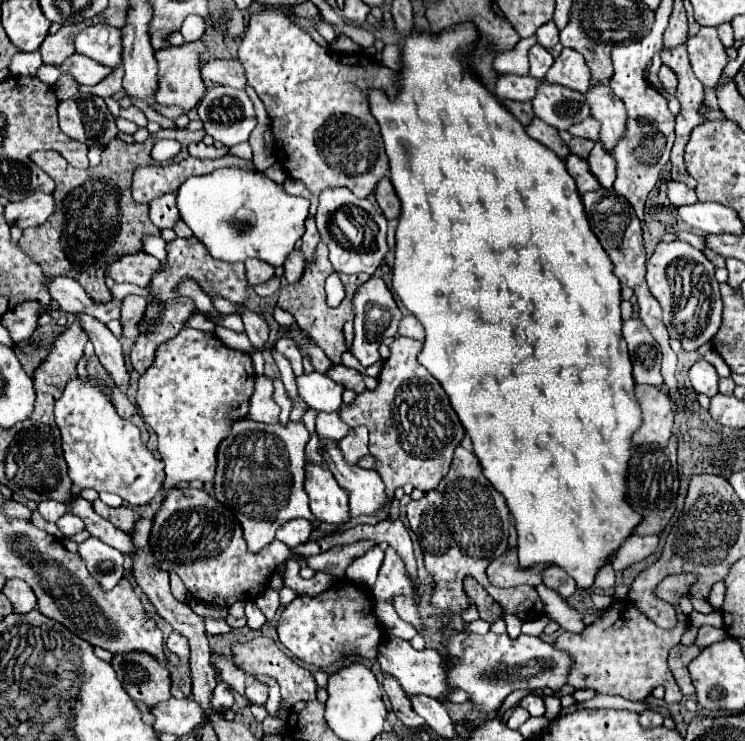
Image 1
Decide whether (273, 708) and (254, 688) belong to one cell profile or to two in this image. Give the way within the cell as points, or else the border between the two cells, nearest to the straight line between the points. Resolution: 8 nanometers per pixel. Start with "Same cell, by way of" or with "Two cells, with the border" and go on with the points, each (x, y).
Two cells, with the border (255, 677), (255, 679), (260, 680), (260, 682), (265, 682), (269, 686), (269, 698), (266, 706)

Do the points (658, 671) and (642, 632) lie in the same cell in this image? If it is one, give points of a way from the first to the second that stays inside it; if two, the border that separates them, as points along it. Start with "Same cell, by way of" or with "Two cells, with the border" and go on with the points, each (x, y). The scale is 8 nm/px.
Same cell, by way of (654, 651)

